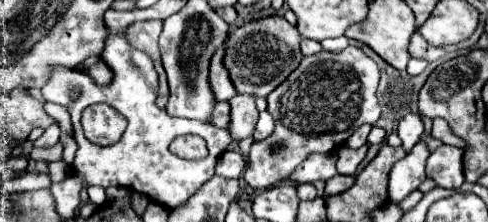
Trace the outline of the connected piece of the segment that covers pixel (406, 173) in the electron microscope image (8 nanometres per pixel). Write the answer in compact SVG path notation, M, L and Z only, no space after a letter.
M419 141L409 155L397 161L389 173L389 199L401 203L411 191L425 181L425 161L431 155L425 141Z

